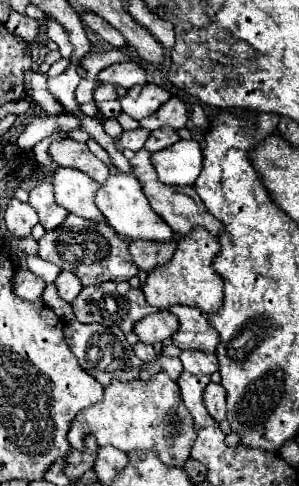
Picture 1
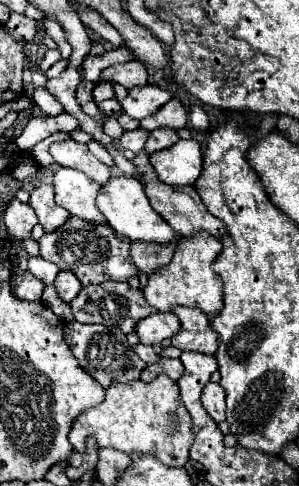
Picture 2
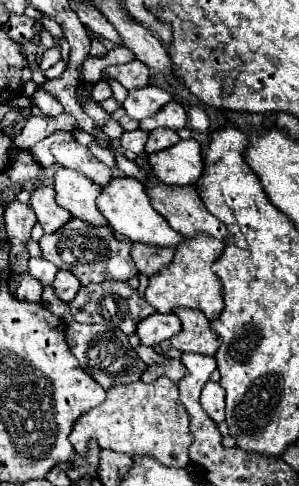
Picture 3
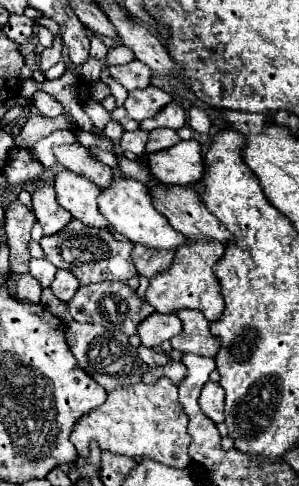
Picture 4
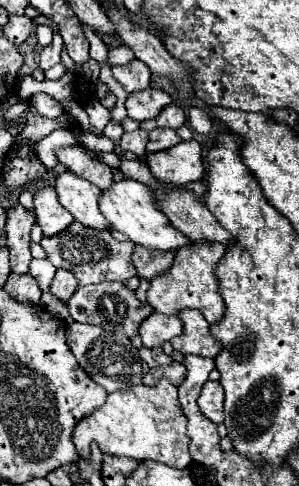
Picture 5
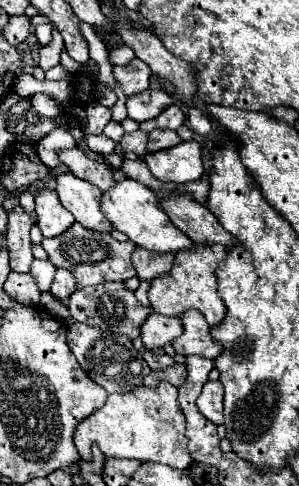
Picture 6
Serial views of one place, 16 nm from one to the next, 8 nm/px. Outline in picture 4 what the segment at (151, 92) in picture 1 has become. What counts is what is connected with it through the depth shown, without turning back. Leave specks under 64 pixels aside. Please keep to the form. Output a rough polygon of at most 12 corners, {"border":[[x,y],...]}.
{"border":[[160,88],[128,94],[124,108],[132,120],[156,116],[172,96]]}

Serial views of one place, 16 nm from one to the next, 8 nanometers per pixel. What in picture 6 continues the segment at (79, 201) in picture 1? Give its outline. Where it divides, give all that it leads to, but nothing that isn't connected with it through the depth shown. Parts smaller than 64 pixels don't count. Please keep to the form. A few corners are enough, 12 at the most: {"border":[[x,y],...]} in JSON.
{"border":[[74,174],[56,178],[60,204],[88,230],[112,232],[102,192]]}

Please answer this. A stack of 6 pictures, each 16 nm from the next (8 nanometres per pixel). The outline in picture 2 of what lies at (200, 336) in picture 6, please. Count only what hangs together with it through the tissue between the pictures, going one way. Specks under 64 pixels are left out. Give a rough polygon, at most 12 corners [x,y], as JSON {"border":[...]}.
{"border":[[174,308],[180,332],[172,346],[216,354],[218,336],[198,308]]}

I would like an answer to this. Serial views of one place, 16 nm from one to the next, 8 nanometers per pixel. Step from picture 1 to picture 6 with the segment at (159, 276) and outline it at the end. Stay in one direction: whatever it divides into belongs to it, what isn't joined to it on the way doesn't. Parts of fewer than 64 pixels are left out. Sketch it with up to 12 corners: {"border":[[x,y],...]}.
{"border":[[196,246],[150,284],[154,312],[200,310],[210,326],[226,316],[216,268],[226,248]]}

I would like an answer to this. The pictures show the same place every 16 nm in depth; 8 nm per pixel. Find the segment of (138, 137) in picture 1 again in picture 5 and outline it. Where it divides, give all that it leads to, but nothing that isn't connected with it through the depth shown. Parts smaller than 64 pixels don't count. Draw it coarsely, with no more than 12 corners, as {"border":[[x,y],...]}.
{"border":[[126,132],[120,150],[146,156],[148,132]]}

